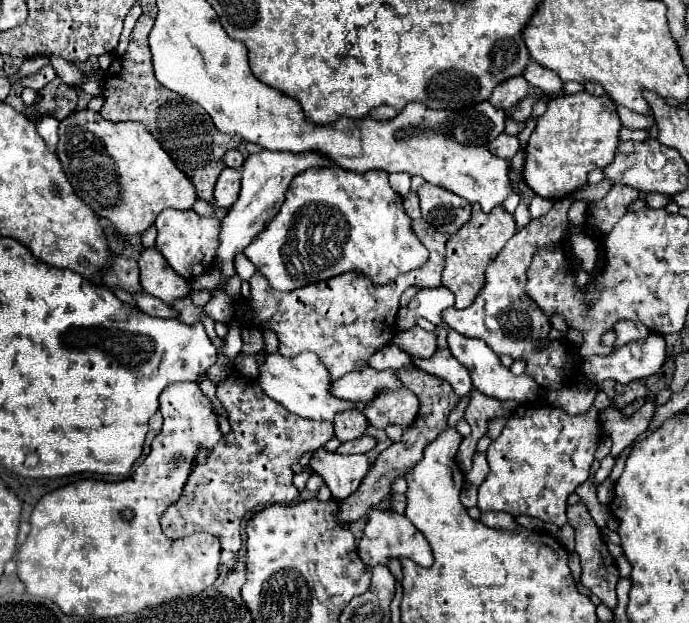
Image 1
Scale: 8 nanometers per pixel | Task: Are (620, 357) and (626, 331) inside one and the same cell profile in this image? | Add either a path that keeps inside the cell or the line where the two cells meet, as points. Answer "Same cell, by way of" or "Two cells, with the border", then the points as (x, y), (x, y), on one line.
Two cells, with the border (615, 347), (620, 348), (621, 346), (626, 346), (627, 344), (631, 343)

